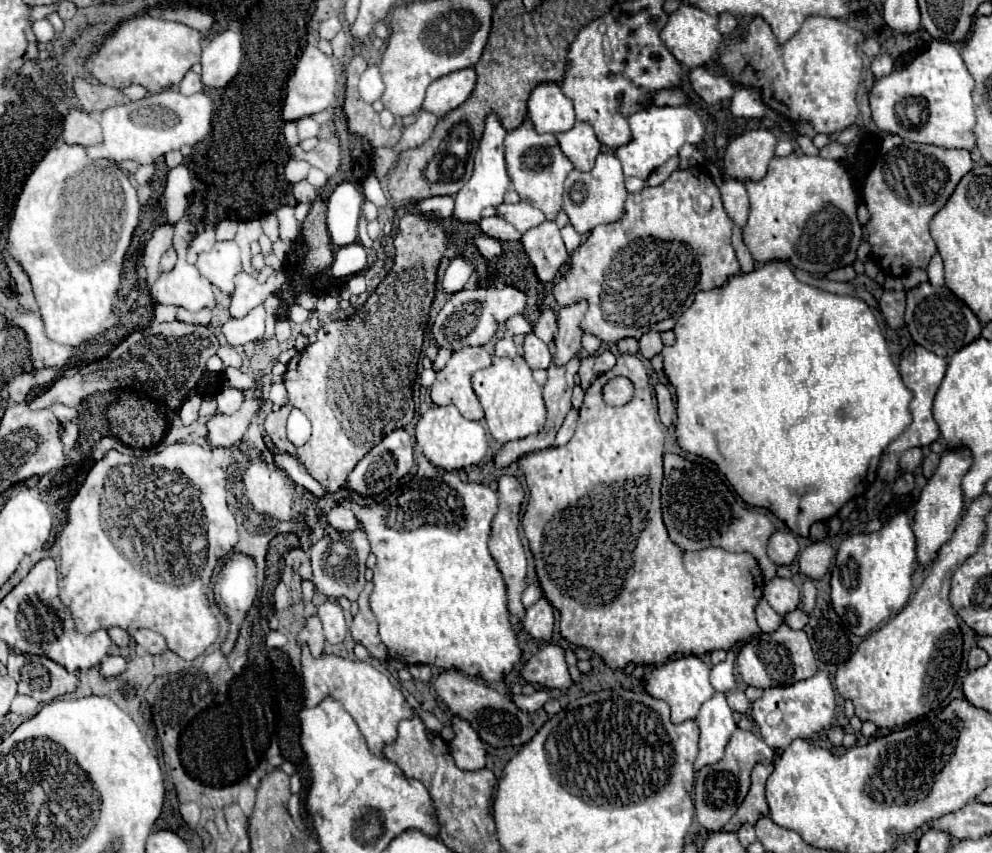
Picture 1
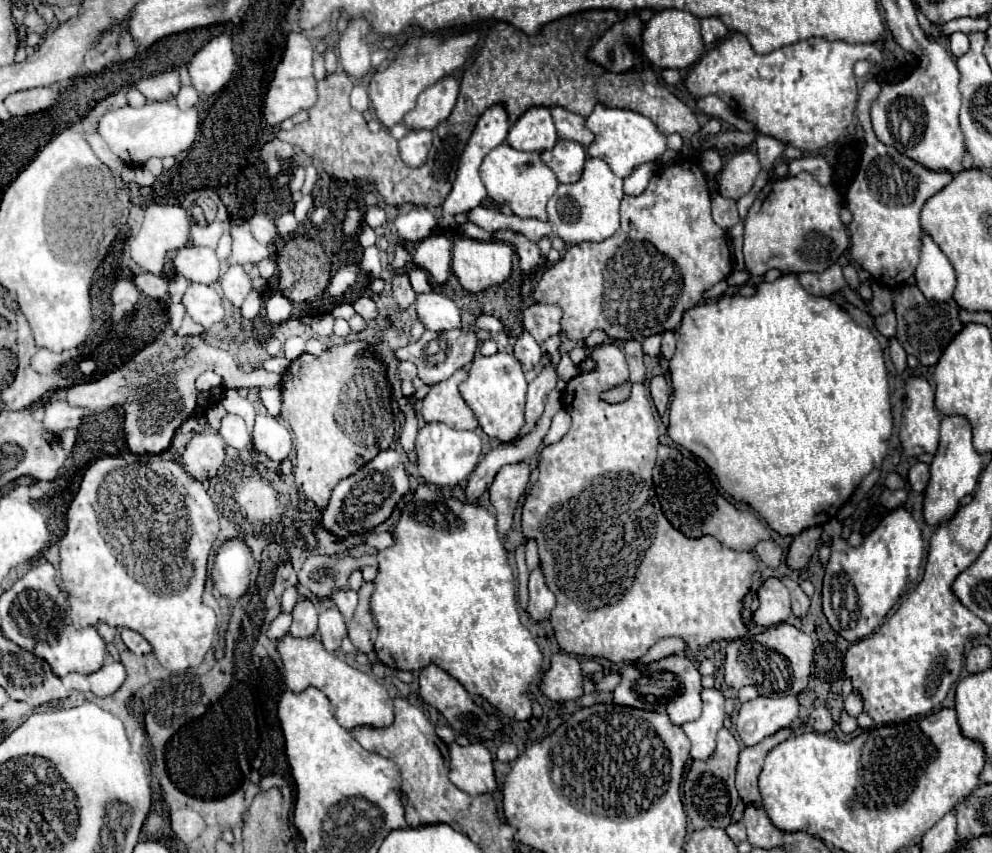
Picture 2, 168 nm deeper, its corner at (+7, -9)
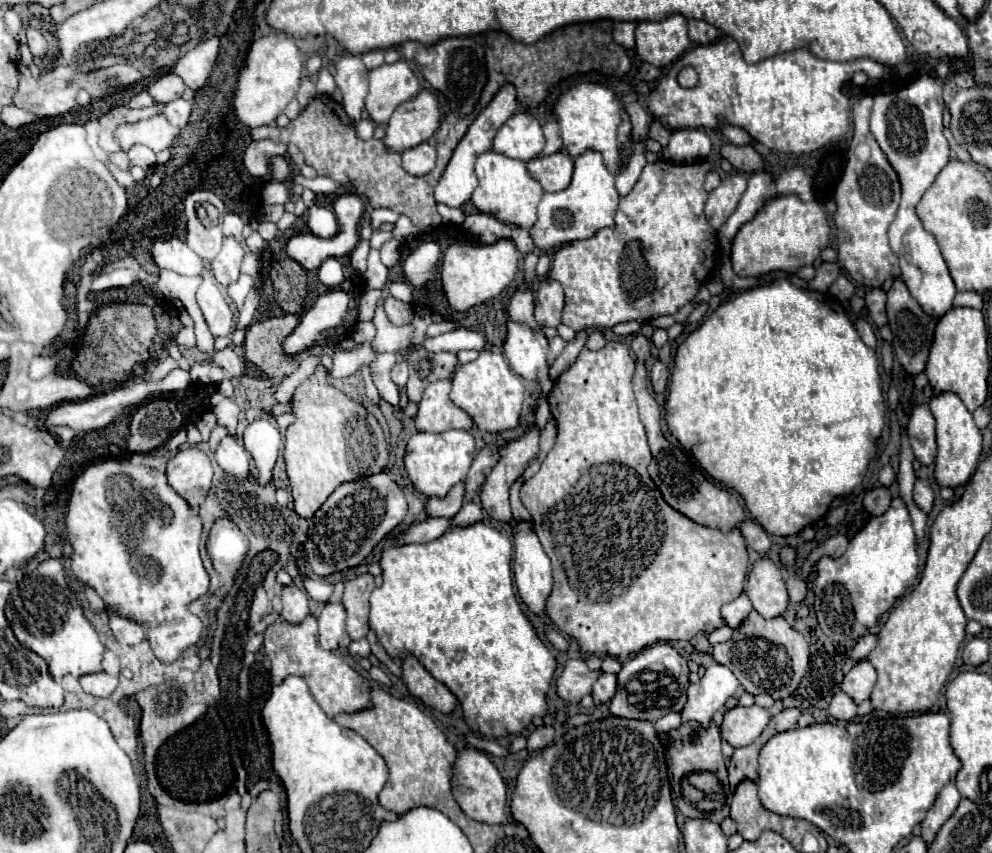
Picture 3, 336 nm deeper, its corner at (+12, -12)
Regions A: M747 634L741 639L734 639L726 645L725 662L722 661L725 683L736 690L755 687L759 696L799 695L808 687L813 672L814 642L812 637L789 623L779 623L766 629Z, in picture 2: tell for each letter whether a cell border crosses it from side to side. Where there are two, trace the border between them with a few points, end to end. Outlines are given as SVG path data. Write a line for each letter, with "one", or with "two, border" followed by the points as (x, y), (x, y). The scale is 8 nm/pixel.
A: one

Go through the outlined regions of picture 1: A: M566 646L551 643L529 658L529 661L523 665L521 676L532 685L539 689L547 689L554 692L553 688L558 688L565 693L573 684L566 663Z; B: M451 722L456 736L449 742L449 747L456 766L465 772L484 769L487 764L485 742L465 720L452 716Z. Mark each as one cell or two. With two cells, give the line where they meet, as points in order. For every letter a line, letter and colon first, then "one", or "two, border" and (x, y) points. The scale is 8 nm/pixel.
A: one
B: one

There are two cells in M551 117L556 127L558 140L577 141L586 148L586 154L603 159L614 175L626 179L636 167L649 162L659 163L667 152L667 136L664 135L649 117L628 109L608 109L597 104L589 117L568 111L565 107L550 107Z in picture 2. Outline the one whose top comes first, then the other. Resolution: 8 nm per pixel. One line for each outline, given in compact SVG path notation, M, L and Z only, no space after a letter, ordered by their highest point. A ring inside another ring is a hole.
M597 104L592 110L591 115L586 118L586 124L589 130L595 135L595 141L586 148L586 154L593 158L603 159L609 165L614 175L621 179L626 179L633 173L636 167L649 162L659 163L660 157L667 152L667 136L664 135L649 117L636 113L628 109L608 109L606 106Z
M558 105L550 107L550 112L556 127L558 140L577 141L577 143L583 145L583 148L588 148L588 145L595 141L595 135L587 127L586 117Z

